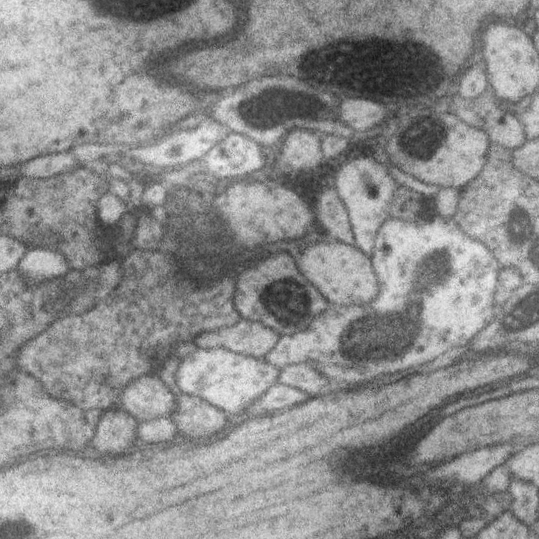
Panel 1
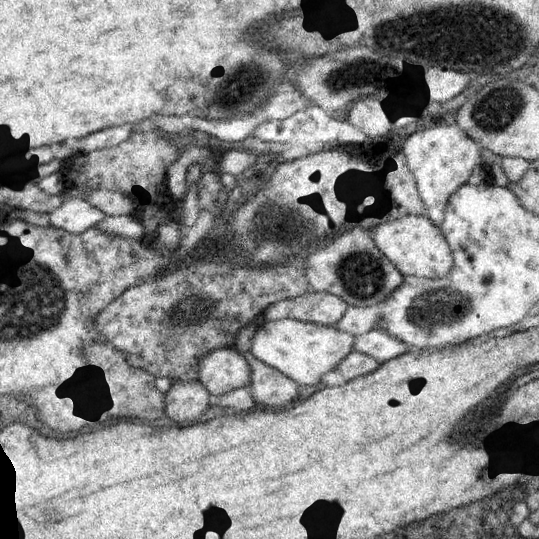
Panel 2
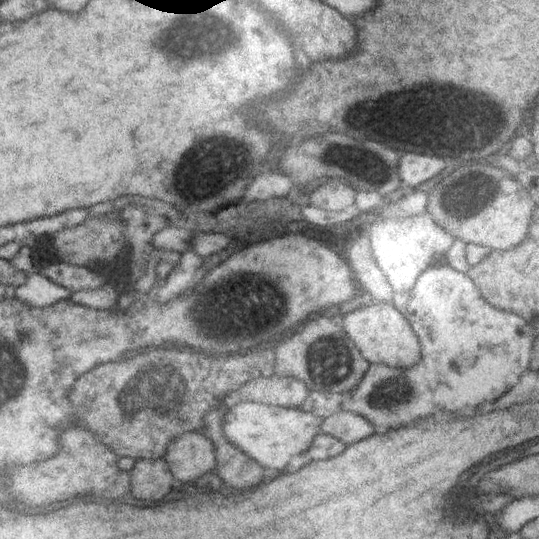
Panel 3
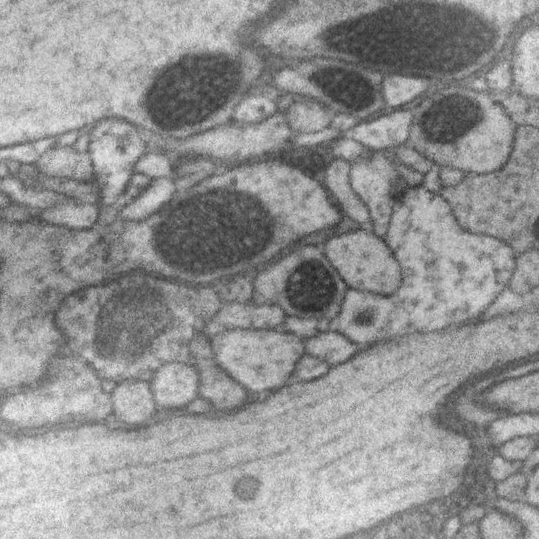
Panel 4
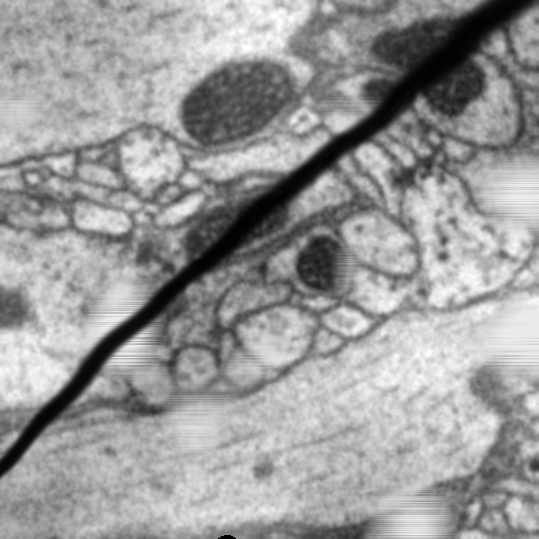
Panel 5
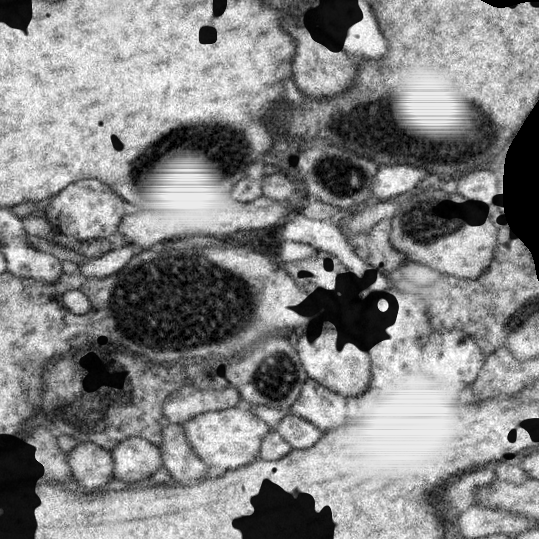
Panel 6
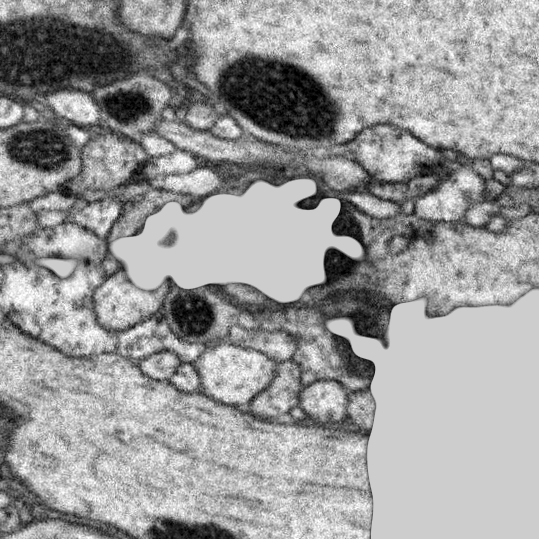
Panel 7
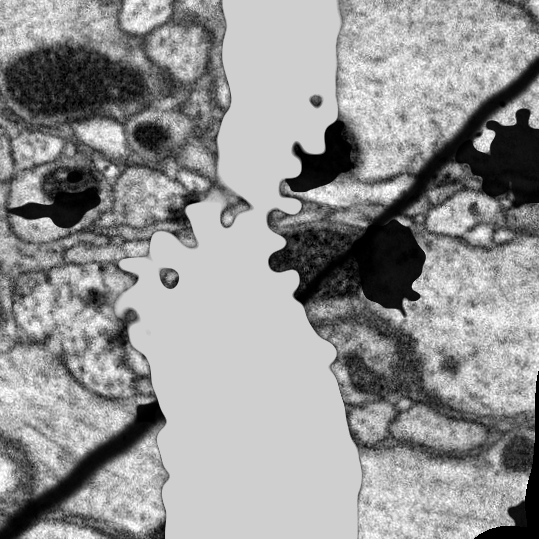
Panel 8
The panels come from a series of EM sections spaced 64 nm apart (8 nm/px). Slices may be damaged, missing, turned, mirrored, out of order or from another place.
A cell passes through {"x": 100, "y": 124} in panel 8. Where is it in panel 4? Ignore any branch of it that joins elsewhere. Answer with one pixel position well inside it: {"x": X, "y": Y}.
{"x": 397, "y": 90}

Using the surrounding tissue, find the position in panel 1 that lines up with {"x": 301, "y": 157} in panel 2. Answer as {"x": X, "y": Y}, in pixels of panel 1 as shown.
{"x": 232, "y": 189}

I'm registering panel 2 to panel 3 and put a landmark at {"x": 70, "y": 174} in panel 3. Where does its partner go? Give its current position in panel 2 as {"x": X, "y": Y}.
{"x": 105, "y": 97}

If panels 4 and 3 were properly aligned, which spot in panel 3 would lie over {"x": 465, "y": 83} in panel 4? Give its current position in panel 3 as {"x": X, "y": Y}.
{"x": 490, "y": 162}

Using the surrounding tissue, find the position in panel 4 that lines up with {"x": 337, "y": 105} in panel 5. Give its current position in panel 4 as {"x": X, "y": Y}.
{"x": 299, "y": 94}

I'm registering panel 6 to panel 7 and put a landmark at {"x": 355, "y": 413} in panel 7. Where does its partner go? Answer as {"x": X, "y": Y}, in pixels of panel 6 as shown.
{"x": 108, "y": 472}

